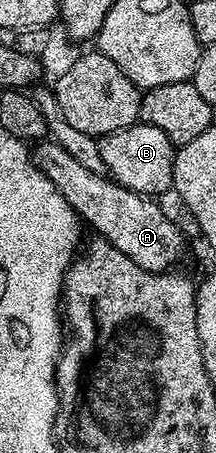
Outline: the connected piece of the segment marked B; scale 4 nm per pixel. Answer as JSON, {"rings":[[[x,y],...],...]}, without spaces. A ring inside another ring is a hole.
{"rings":[[[138,124],[119,132],[111,132],[100,139],[103,164],[109,169],[108,177],[137,194],[160,196],[173,189],[173,141],[154,126]]]}

